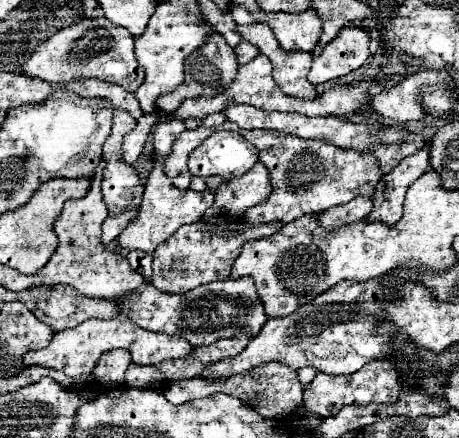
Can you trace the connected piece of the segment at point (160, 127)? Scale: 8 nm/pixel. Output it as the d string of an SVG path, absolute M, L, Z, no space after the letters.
M166 121L166 123L158 123L154 127L154 167L146 179L146 189L144 189L144 199L142 199L142 205L140 205L140 211L136 215L136 219L132 219L126 229L118 235L116 239L116 245L126 249L126 251L132 251L132 249L138 249L138 251L146 251L146 253L152 253L156 249L158 243L162 243L164 239L168 239L178 227L182 225L188 225L188 223L194 223L194 221L200 221L200 217L204 215L204 211L212 205L212 193L210 191L192 191L192 189L178 189L176 185L172 185L172 181L164 175L164 161L170 153L170 147L172 143L176 141L176 137L186 131L186 125L184 121Z

